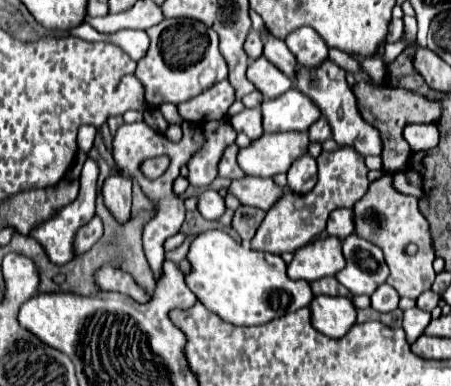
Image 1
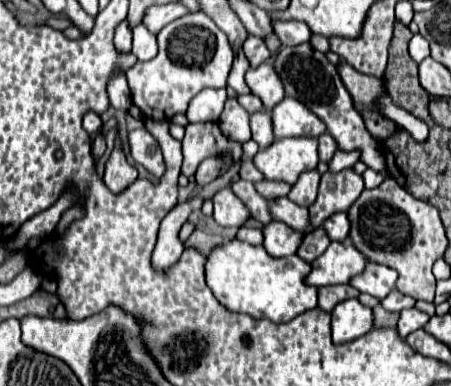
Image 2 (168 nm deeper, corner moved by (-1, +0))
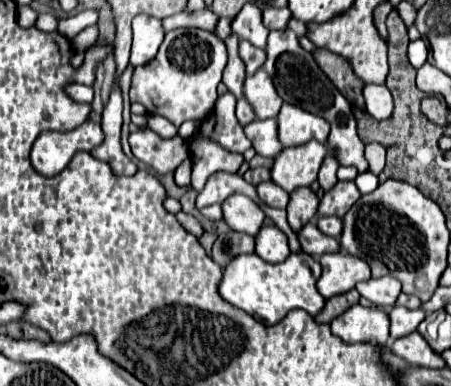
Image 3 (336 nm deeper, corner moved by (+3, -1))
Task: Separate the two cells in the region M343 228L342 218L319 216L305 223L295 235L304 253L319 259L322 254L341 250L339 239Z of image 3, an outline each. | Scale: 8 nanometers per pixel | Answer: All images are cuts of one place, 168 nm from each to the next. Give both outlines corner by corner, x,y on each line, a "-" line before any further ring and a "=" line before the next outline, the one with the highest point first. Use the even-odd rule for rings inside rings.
319,216
314,218
318,230
322,231
327,237
334,237
339,240
341,238
343,221
342,218
335,216
=
314,221
305,223
301,229
295,231
295,235
302,245
303,252
317,259
322,254
341,250
339,240
324,235
322,231
318,230

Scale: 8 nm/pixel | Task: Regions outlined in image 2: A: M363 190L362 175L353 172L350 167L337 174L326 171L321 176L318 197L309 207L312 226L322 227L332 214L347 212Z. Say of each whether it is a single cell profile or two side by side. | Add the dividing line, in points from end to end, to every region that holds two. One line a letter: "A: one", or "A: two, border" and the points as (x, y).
A: one

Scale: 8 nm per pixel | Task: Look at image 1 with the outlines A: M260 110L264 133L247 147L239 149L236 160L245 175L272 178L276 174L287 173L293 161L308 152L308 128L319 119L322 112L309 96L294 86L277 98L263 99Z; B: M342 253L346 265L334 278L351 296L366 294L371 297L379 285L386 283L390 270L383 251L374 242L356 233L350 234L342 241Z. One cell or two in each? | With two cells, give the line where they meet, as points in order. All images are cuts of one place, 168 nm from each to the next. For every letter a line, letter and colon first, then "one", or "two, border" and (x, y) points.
A: two, border (307, 131), (288, 130), (264, 133)
B: one

